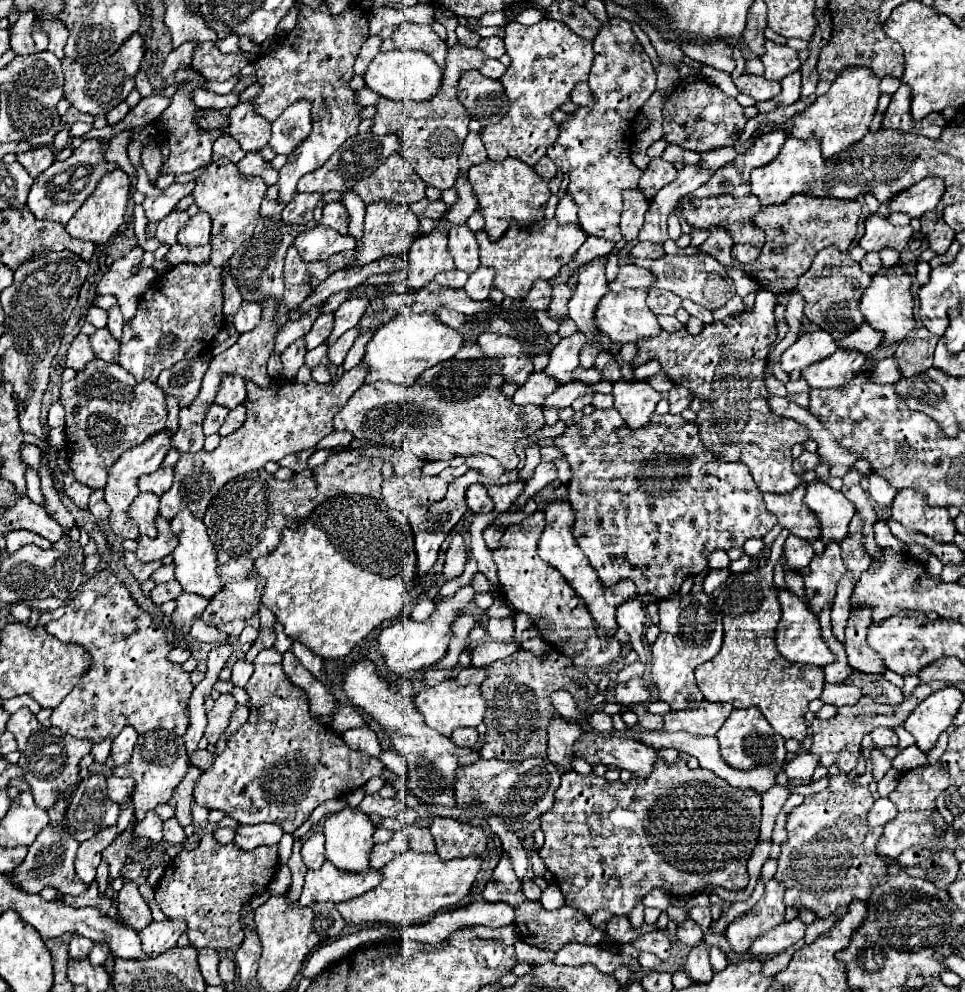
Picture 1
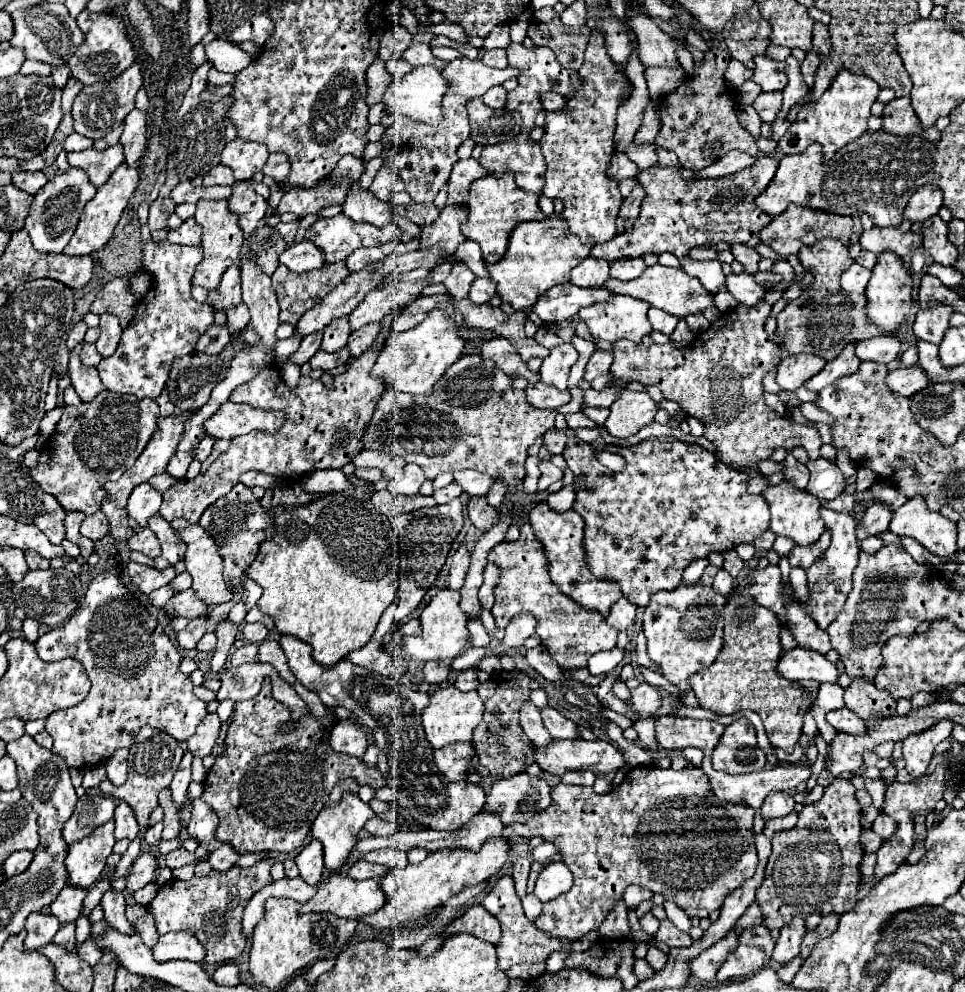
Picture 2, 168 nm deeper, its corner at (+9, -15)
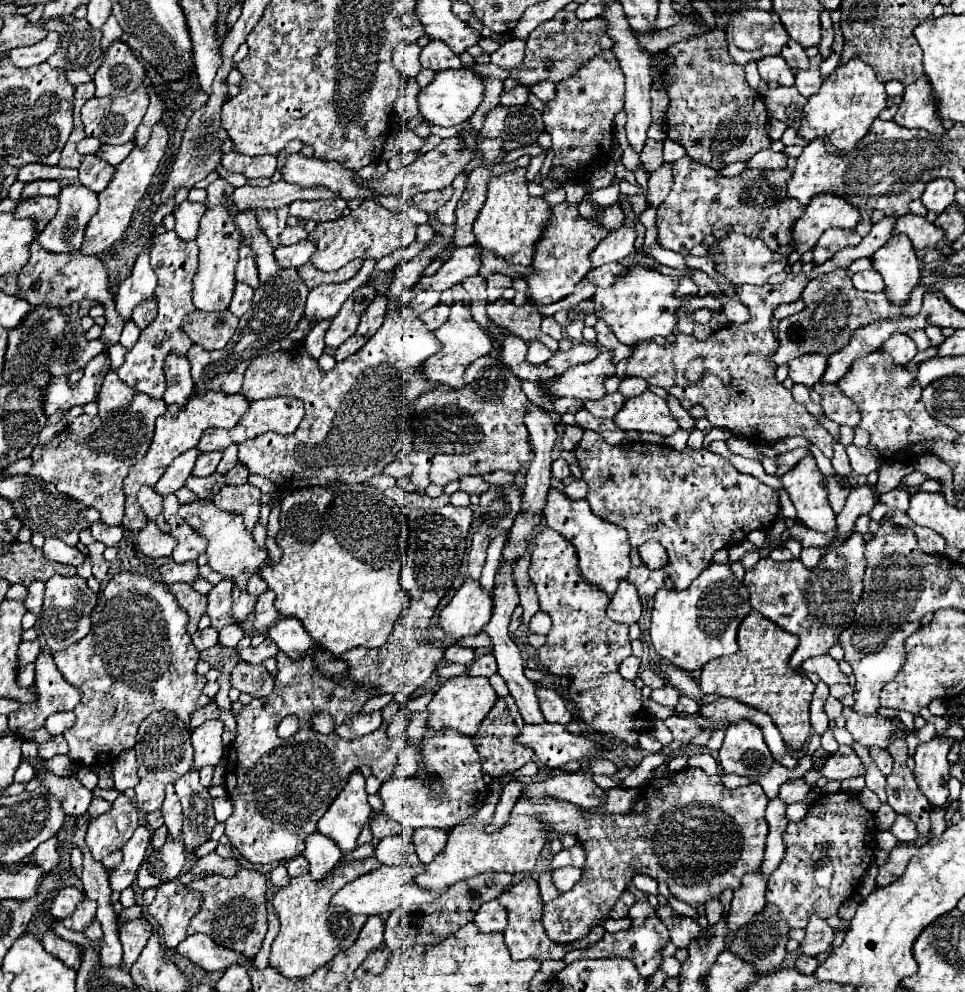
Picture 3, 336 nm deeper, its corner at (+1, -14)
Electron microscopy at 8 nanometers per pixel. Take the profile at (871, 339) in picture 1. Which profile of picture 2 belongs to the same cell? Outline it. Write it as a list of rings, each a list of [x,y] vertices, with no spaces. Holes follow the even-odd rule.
[[[880,335],[868,341],[856,343],[856,357],[860,361],[876,361],[876,363],[890,363],[900,353],[900,341],[896,337]]]

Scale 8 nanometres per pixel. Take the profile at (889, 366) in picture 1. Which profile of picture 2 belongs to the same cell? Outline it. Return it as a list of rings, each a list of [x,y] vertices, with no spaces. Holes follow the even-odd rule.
[[[920,367],[894,369],[886,377],[886,385],[902,397],[910,397],[928,385],[928,377],[924,375],[924,371],[920,371]]]

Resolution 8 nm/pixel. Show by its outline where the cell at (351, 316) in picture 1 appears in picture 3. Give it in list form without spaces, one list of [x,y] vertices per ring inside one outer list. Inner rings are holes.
[[[454,246],[450,258],[442,264],[442,268],[434,276],[424,276],[420,286],[414,288],[416,294],[418,292],[426,292],[426,290],[442,292],[442,290],[448,290],[454,284],[462,282],[464,278],[478,276],[478,270],[482,266],[480,256],[482,256],[482,248],[480,246],[470,246],[470,248]]]

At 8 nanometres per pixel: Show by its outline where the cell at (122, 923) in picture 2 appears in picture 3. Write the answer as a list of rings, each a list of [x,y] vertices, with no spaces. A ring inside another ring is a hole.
[[[144,918],[130,920],[130,922],[120,926],[120,942],[124,946],[122,966],[126,970],[130,970],[132,964],[138,960],[138,956],[140,956],[142,948],[146,946],[150,934],[152,934],[152,926]]]

